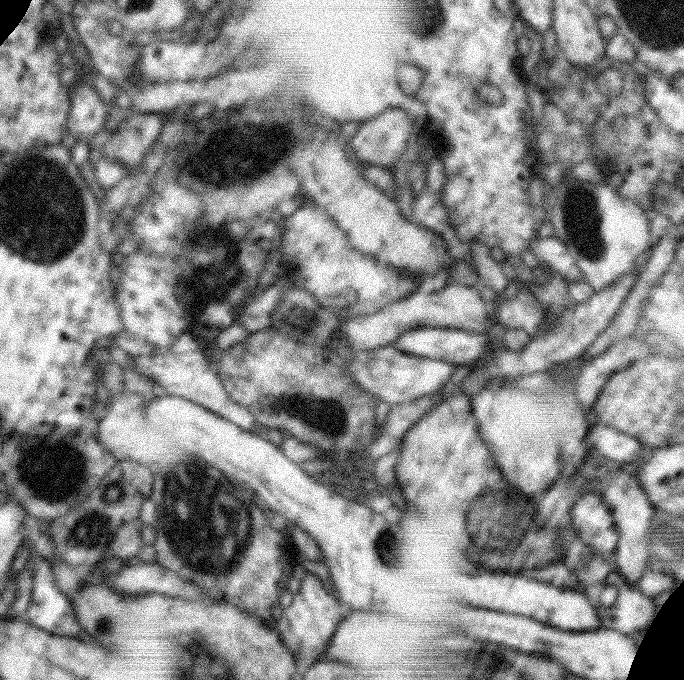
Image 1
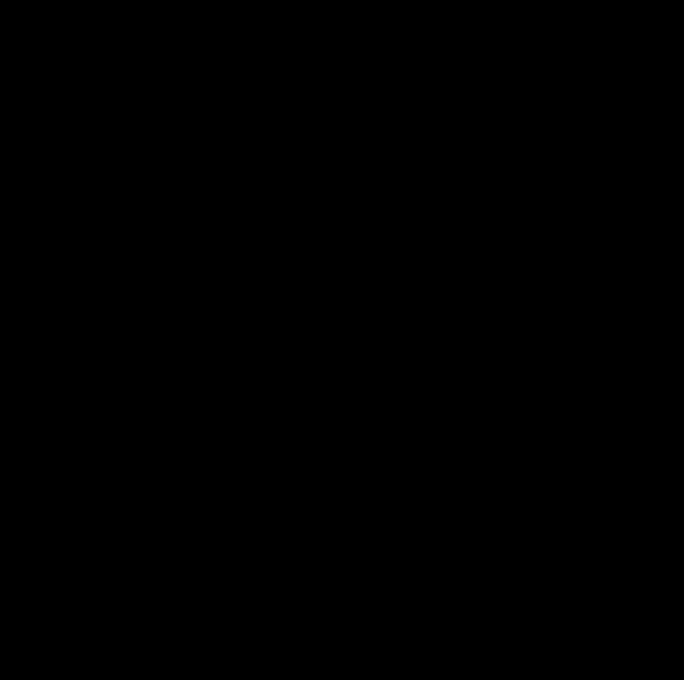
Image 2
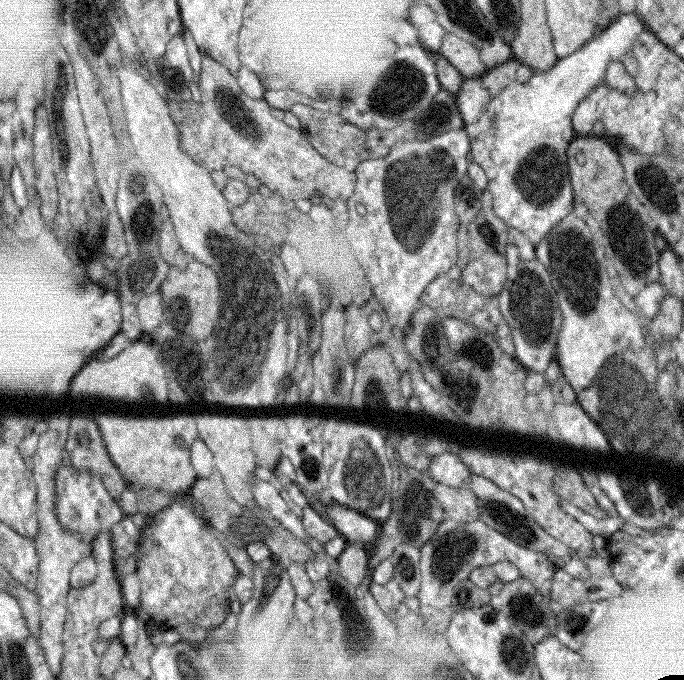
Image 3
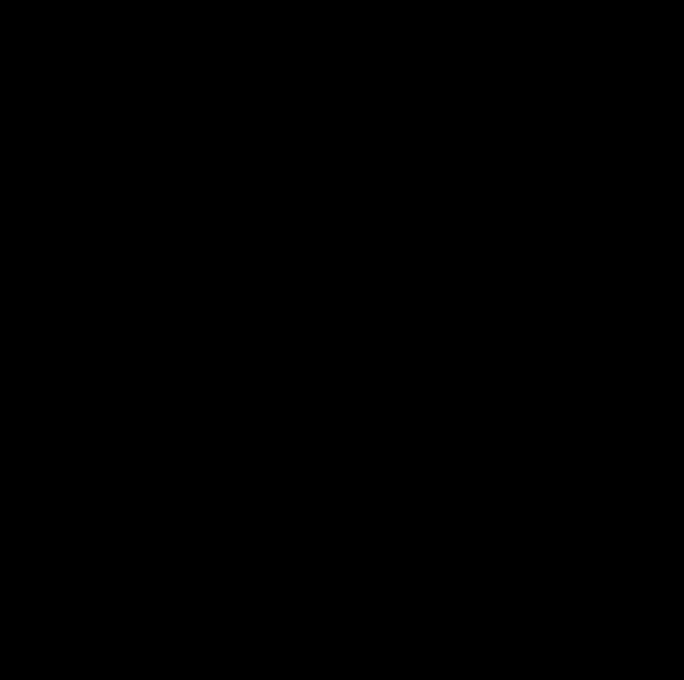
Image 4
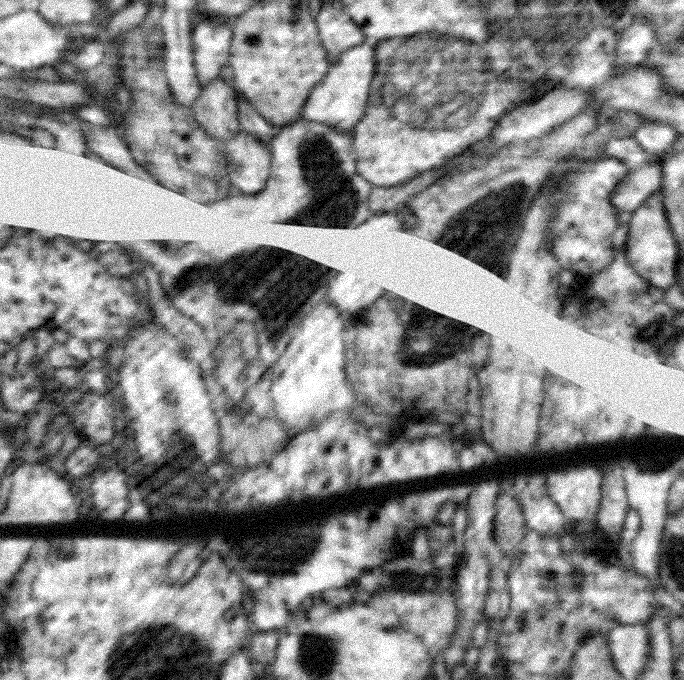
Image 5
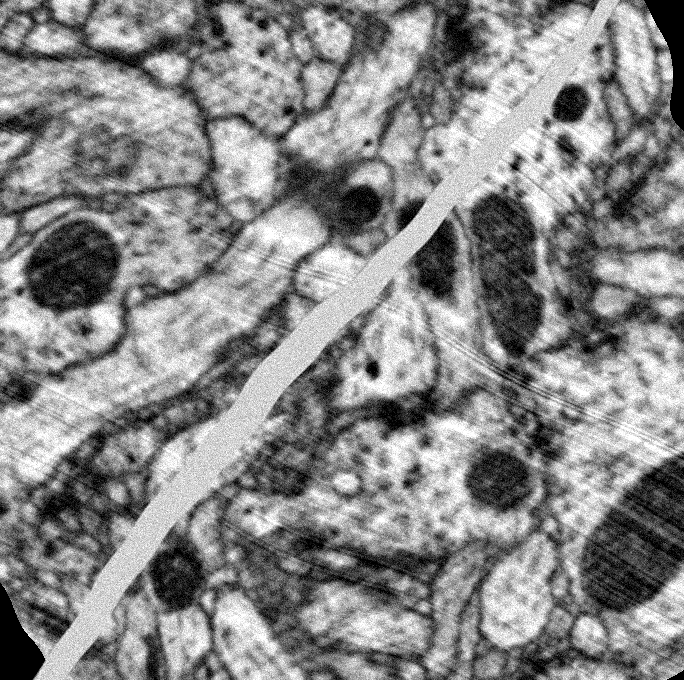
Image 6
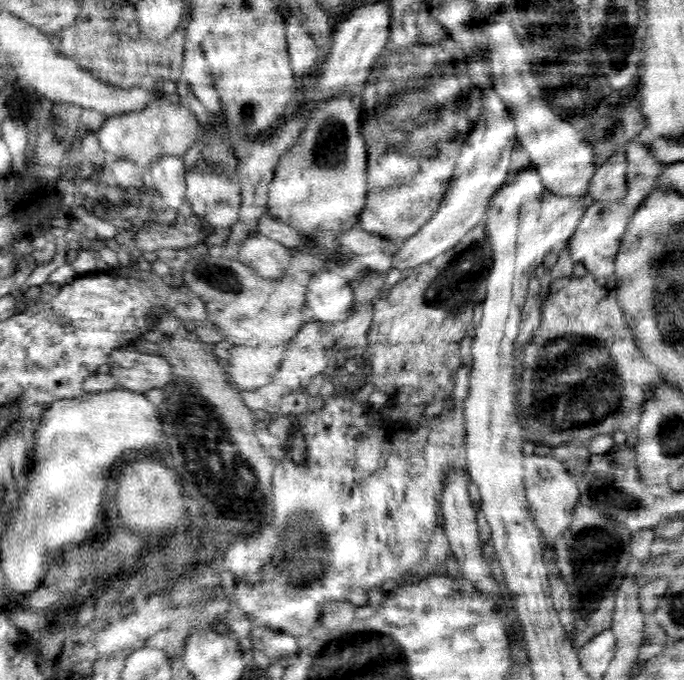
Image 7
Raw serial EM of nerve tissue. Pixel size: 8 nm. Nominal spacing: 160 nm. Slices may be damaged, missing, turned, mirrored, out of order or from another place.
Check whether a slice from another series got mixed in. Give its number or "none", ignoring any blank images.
3

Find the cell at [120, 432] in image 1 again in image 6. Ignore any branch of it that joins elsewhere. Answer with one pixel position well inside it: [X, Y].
[183, 639]

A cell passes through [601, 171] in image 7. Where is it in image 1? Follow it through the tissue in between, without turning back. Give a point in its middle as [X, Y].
[324, 673]

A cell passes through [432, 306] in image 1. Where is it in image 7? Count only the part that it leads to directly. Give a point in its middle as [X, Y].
[265, 256]

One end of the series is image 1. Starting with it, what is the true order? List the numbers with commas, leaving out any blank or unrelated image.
1, 7, 5, 6

